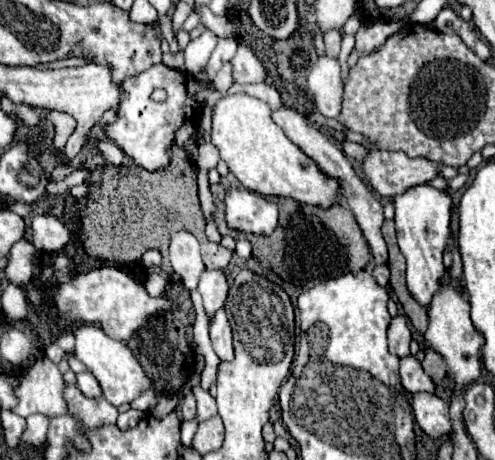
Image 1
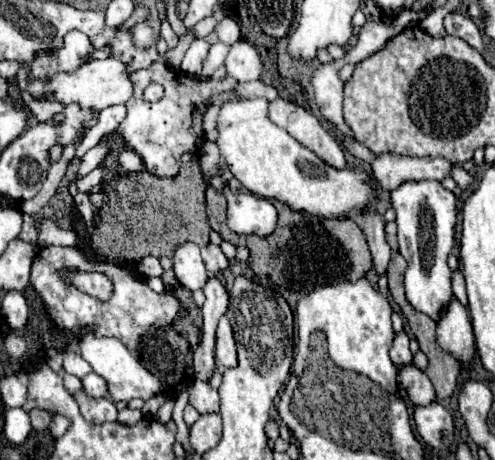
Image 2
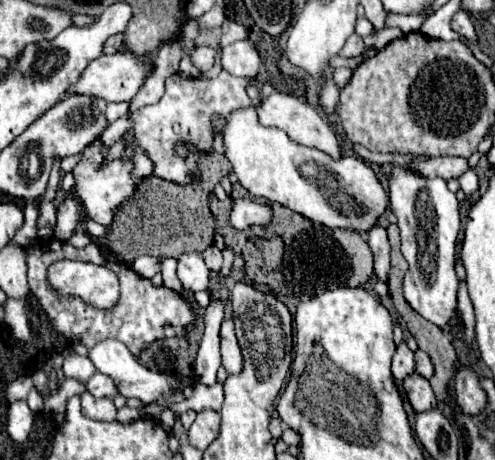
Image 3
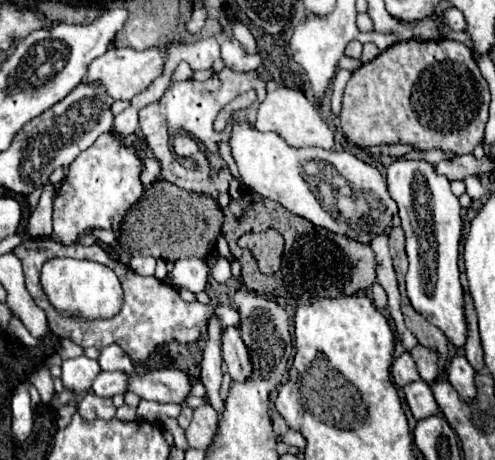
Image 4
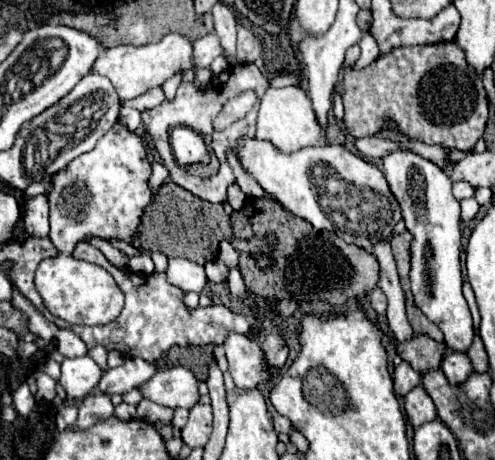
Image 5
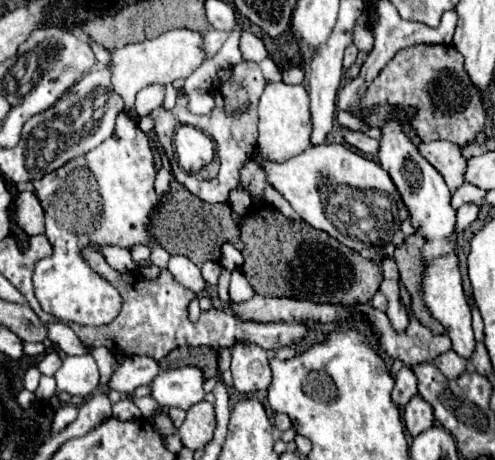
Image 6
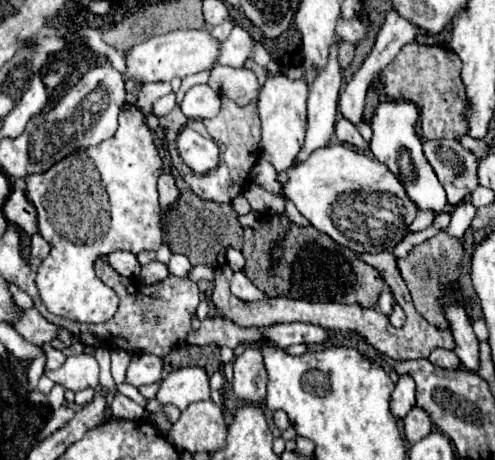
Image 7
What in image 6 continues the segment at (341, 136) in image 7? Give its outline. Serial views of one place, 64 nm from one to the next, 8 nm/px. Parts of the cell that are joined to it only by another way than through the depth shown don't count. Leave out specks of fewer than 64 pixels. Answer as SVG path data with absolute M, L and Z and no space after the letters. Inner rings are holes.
M342 128L342 132L344 132L344 138L346 138L348 144L352 144L354 148L358 148L358 150L364 152L364 154L376 156L376 152L378 152L378 148L380 148L380 142L378 142L376 138L370 138L370 136L362 134L362 132L352 132L352 130L348 130L348 128Z

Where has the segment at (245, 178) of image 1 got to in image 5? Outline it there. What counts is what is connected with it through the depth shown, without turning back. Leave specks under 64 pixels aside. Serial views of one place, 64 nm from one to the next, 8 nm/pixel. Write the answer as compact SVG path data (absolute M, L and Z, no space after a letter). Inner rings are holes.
M242 136L238 140L238 160L262 190L286 210L308 220L318 230L334 232L348 244L358 244L358 238L368 238L372 244L386 240L392 236L394 224L402 220L400 206L384 174L342 146L328 144L284 154L270 140ZM338 178L342 180L340 192Z

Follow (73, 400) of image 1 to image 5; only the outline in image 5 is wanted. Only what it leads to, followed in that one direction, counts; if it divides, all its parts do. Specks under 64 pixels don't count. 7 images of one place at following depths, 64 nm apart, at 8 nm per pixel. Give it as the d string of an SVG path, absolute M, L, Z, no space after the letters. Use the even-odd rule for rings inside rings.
M94 390L82 400L78 410L80 410L80 414L76 420L76 428L86 430L86 428L94 426L96 422L110 418L114 414L114 404L110 402L110 396Z

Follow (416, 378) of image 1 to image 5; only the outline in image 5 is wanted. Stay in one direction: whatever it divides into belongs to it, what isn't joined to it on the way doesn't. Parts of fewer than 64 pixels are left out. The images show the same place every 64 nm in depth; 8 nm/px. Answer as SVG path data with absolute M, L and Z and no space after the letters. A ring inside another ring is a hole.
M420 384L404 396L404 408L406 408L406 414L414 428L436 418L436 406L434 406L432 398L428 396L428 392Z

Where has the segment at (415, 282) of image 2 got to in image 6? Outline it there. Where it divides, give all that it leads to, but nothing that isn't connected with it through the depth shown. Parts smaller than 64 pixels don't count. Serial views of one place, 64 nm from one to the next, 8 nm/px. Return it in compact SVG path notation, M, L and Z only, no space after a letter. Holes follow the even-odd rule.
M388 120L382 128L380 138L380 152L378 152L382 168L388 172L392 182L396 184L396 190L400 192L410 222L416 228L416 234L420 234L426 242L420 250L420 256L424 260L422 268L422 300L428 308L430 316L436 318L444 330L446 336L452 342L452 350L464 358L470 358L476 346L474 332L472 332L472 318L470 318L470 306L466 302L466 296L462 292L462 278L460 278L460 266L456 256L456 208L452 208L450 200L450 188L446 186L440 172L418 152L418 148L410 142L410 138L402 132L400 122Z

